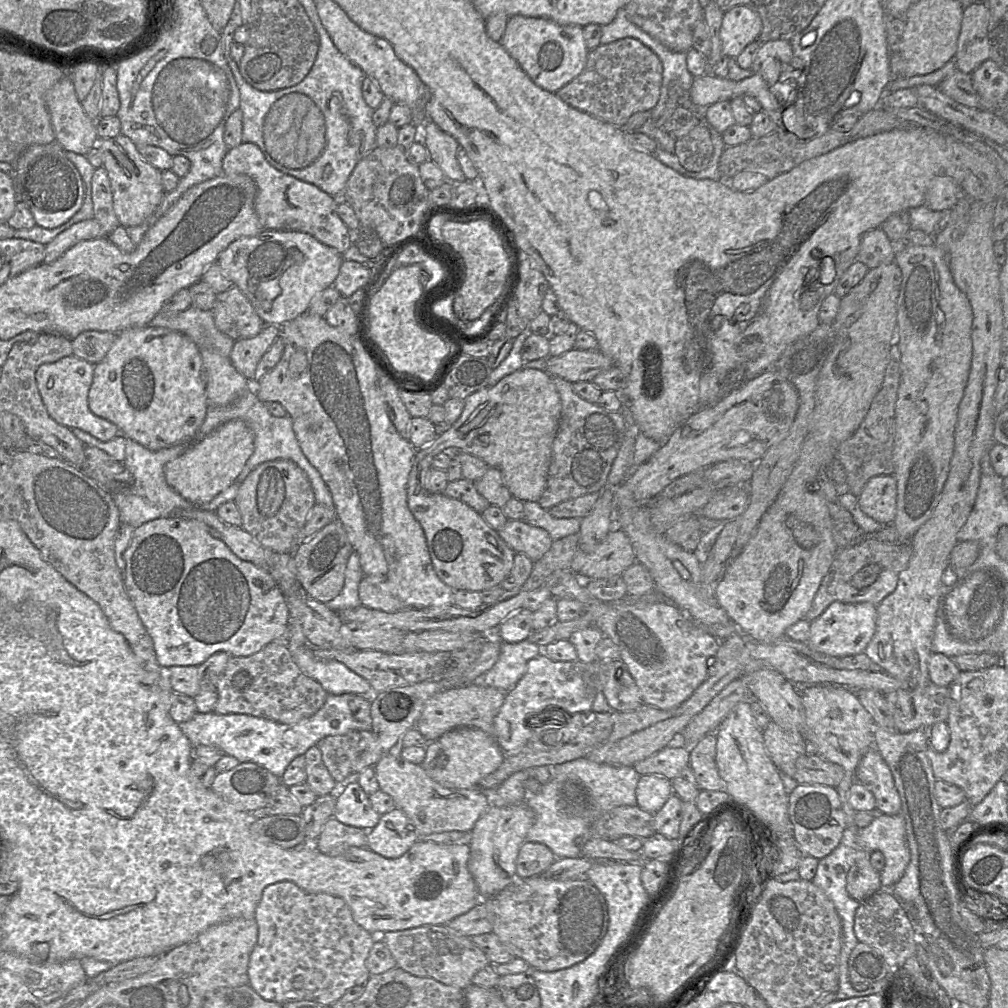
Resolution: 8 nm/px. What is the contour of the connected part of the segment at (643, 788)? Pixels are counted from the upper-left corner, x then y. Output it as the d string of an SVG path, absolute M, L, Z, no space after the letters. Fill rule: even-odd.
M641 775L636 787L637 806L654 815L672 794L671 780L662 775Z

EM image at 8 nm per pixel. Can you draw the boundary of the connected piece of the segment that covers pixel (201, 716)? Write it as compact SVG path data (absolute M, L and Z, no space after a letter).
M328 694L324 705L312 716L295 724L282 724L262 717L247 714L217 714L197 712L190 720L178 723L191 746L213 745L225 754L235 757L240 763L252 762L281 778L290 762L304 755L312 746L327 737L347 735L352 731L371 731L372 721L355 719L349 703L358 694Z

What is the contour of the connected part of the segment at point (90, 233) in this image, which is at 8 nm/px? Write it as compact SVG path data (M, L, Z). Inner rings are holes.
M95 218L77 222L46 245L43 263L57 260L68 249L81 241L101 237L108 237L108 234Z

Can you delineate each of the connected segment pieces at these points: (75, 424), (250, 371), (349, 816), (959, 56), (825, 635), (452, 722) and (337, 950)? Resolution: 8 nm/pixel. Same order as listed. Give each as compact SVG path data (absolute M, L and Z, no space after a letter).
M72 354L56 362L40 365L35 377L44 405L57 423L68 428L82 429L101 441L109 441L120 434L118 427L111 421L95 415L88 404L94 366L95 364Z
M268 324L253 337L235 340L229 359L251 383L253 383L259 361L279 335L281 335L281 327Z
M356 779L348 780L336 792L333 818L341 823L361 829L373 829L380 816Z
M986 2L971 3L963 8L957 51L952 59L958 71L971 74L990 58L989 22Z
M835 601L816 620L810 623L809 638L806 642L810 649L829 656L845 657L864 653L876 629L877 606L870 602L844 603Z
M481 683L444 690L427 700L415 728L428 742L433 742L446 732L459 727L478 728L495 738L494 720L505 701L506 693Z
M290 881L278 882L263 890L254 918L258 938L250 955L248 977L249 985L263 999L278 1004L308 1000L331 1006L347 989L364 985L370 977L365 960L373 945L371 933L354 921L342 898L326 893L309 893Z

